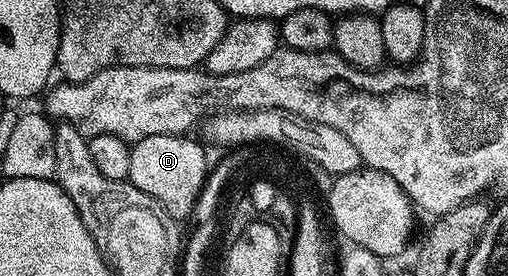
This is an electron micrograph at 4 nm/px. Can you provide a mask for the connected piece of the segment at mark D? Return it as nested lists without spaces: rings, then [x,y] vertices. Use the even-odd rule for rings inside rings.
[[[148,135],[148,139],[133,142],[130,147],[132,167],[128,180],[140,191],[152,195],[179,223],[191,216],[208,174],[205,151],[190,139],[186,135]]]

